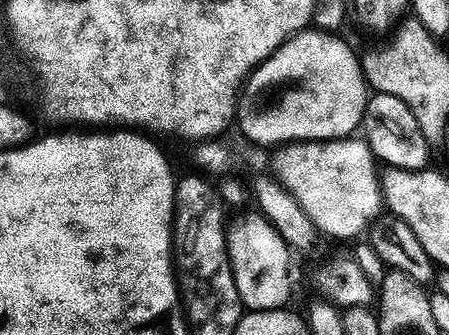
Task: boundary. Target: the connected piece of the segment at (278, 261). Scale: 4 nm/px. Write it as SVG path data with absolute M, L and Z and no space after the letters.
M253 212L248 218L242 218L231 225L226 238L228 256L232 264L232 276L236 280L236 292L240 292L240 300L246 310L281 310L290 298L290 257L292 251L286 241L276 232L276 228L263 218L261 213Z

